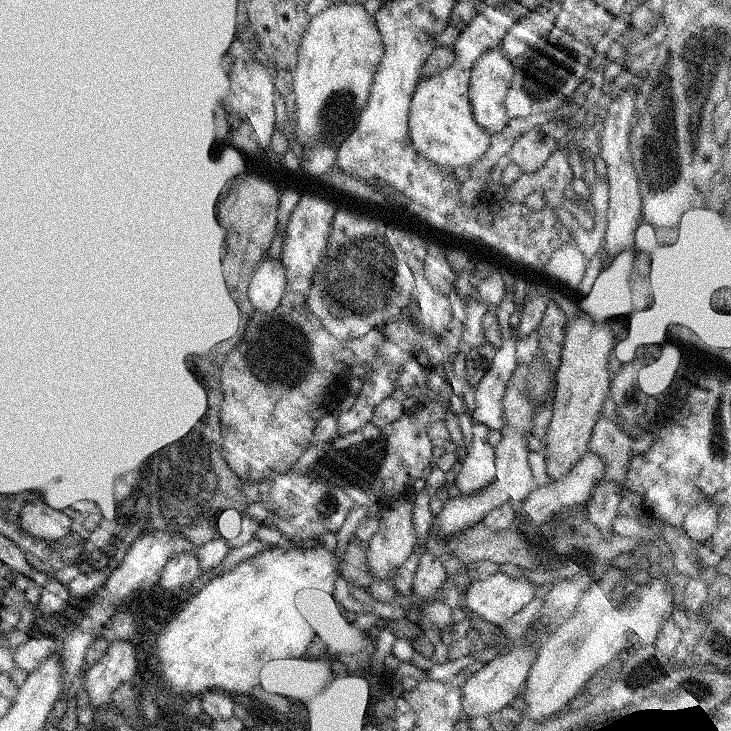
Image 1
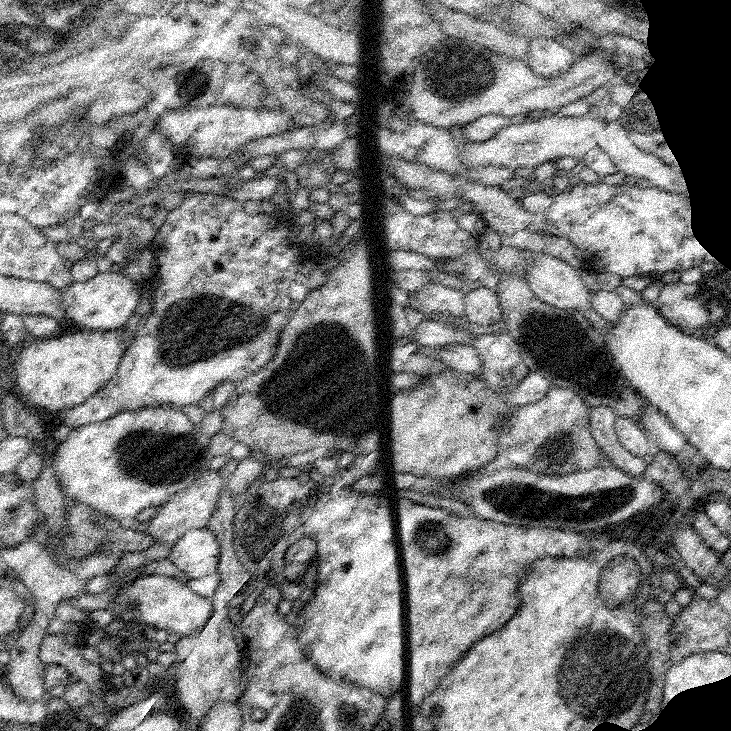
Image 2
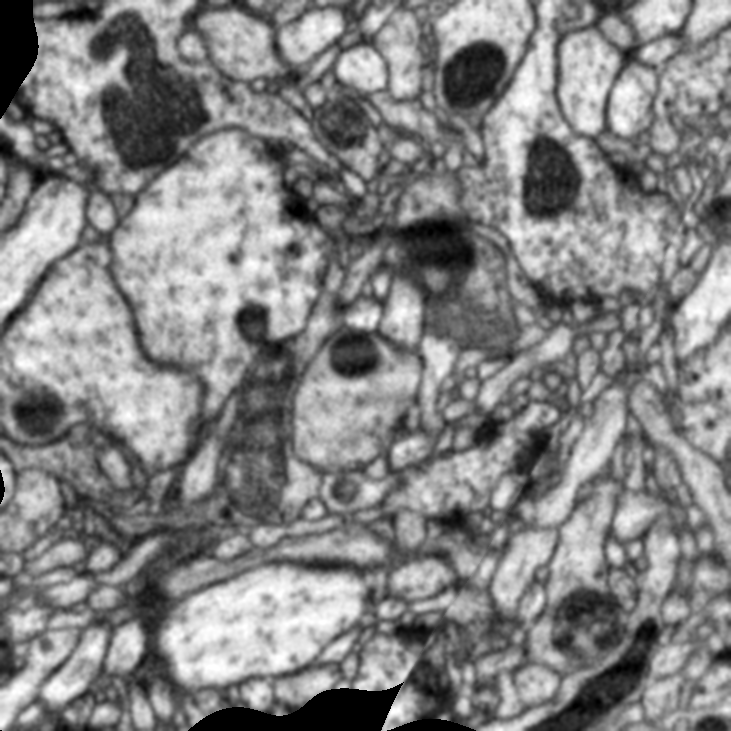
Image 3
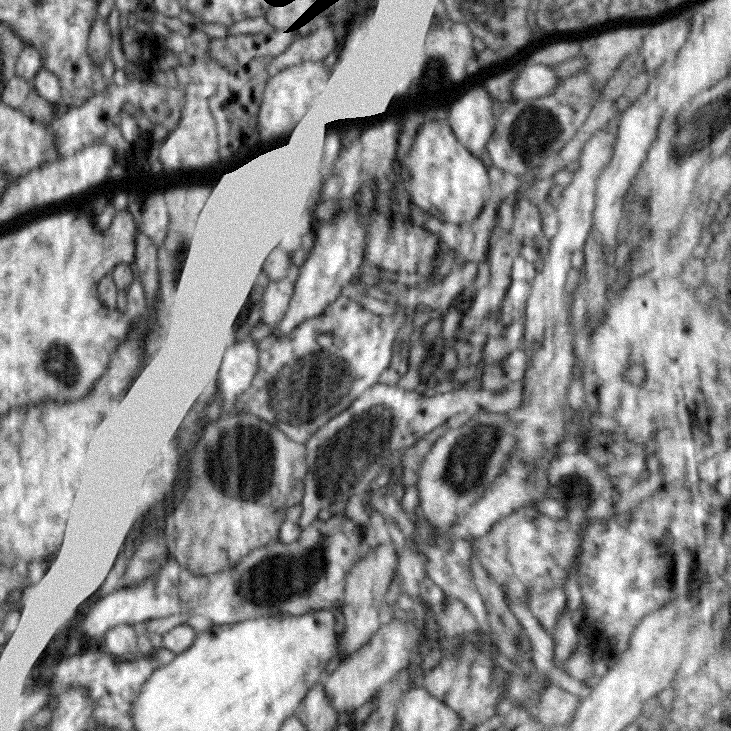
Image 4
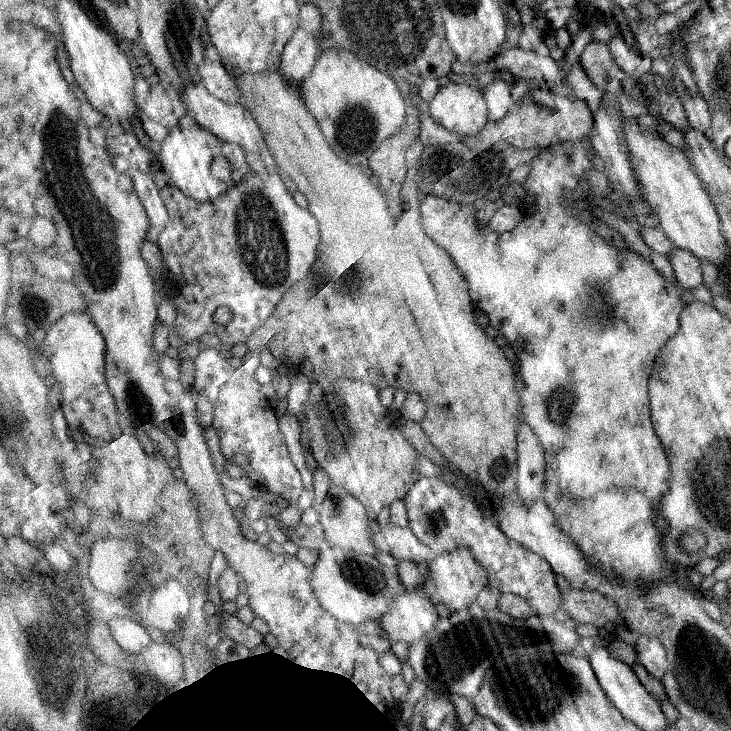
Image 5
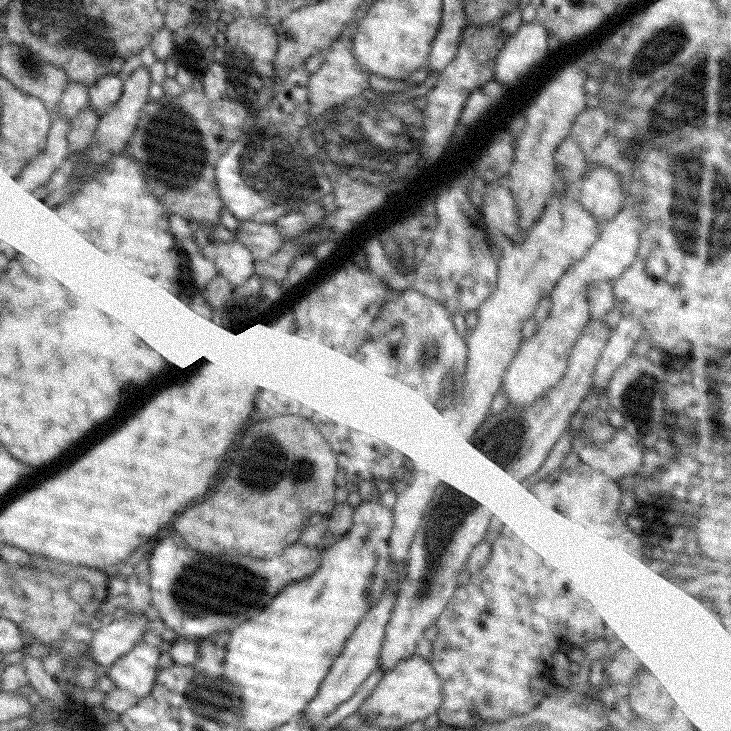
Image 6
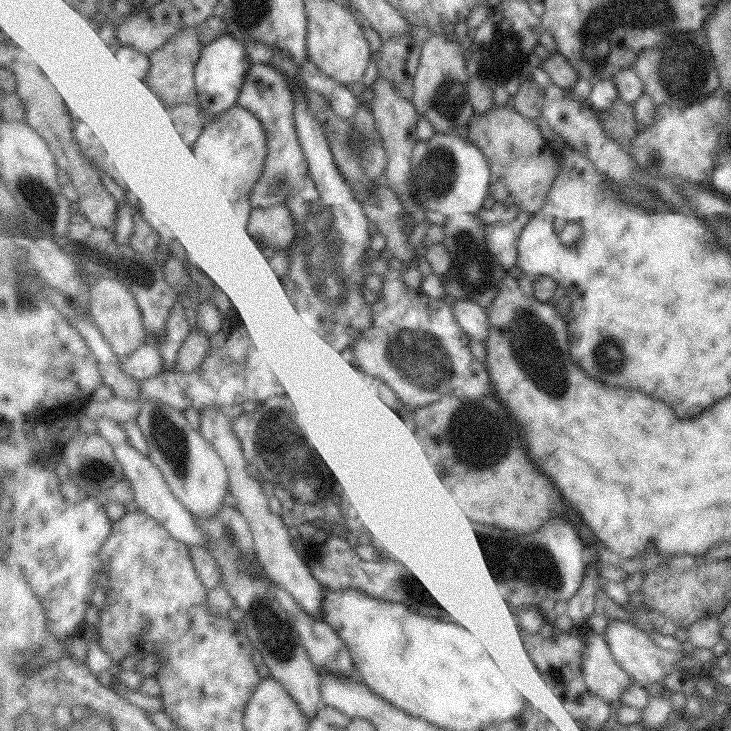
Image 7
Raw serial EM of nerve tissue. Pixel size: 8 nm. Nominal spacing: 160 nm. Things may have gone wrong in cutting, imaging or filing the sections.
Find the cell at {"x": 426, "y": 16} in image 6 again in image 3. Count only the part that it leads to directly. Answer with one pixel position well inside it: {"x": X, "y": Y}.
{"x": 478, "y": 39}

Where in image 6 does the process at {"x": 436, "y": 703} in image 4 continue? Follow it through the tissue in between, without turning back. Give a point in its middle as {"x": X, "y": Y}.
{"x": 406, "y": 694}

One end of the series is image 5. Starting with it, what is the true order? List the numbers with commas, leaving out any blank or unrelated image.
5, 2, 3, 1, 4, 7, 6

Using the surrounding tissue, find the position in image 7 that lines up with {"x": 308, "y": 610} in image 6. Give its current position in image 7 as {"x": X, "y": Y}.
{"x": 379, "y": 614}

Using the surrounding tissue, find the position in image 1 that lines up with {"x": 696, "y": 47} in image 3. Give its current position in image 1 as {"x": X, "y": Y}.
{"x": 545, "y": 44}

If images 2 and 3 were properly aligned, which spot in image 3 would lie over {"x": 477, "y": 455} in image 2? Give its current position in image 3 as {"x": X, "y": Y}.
{"x": 294, "y": 416}

